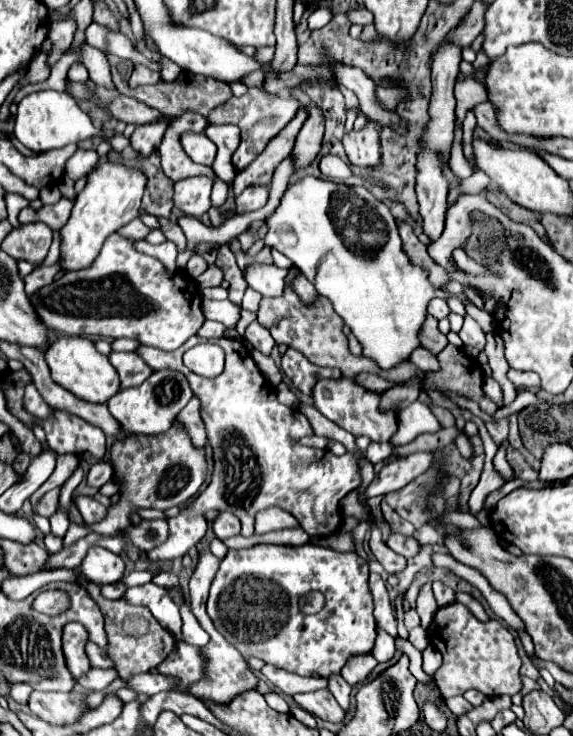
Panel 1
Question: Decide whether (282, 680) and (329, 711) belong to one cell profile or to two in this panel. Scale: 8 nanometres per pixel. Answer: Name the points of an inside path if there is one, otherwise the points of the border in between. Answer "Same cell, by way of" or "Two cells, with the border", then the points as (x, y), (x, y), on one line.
Two cells, with the border (293, 696), (295, 694), (300, 693), (309, 693), (316, 692), (317, 690), (328, 689)

